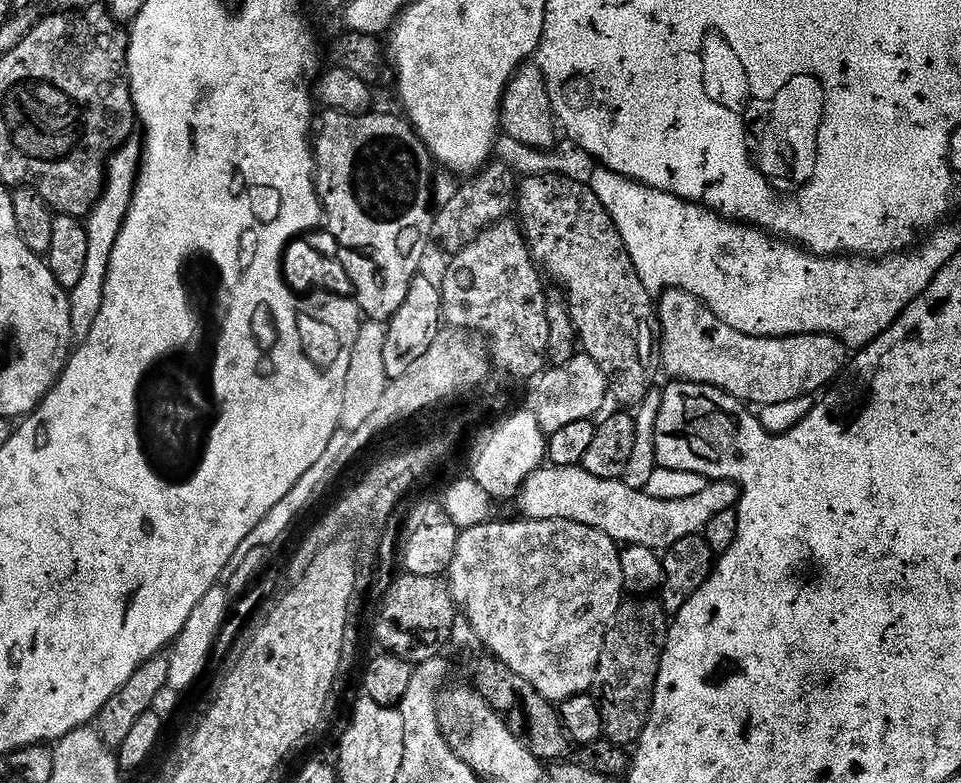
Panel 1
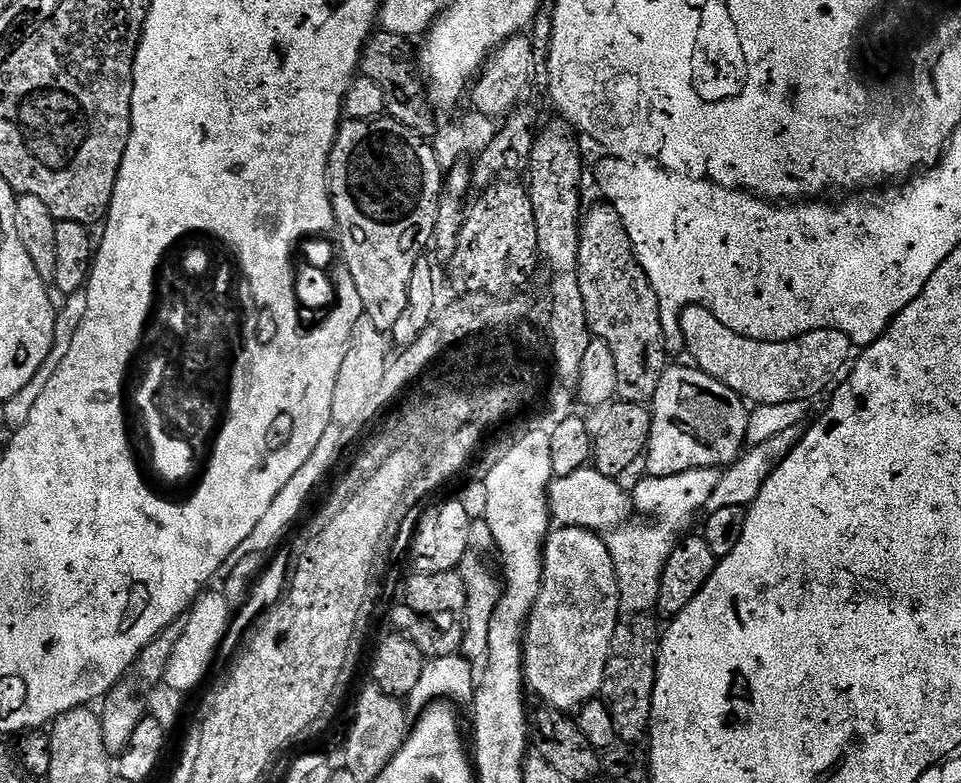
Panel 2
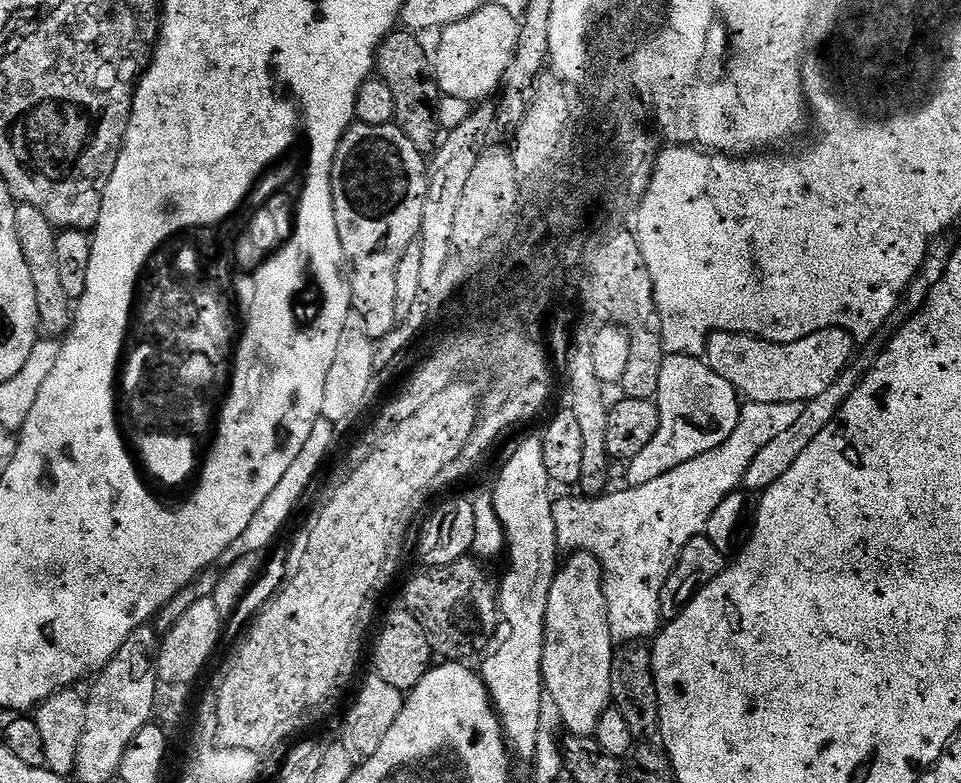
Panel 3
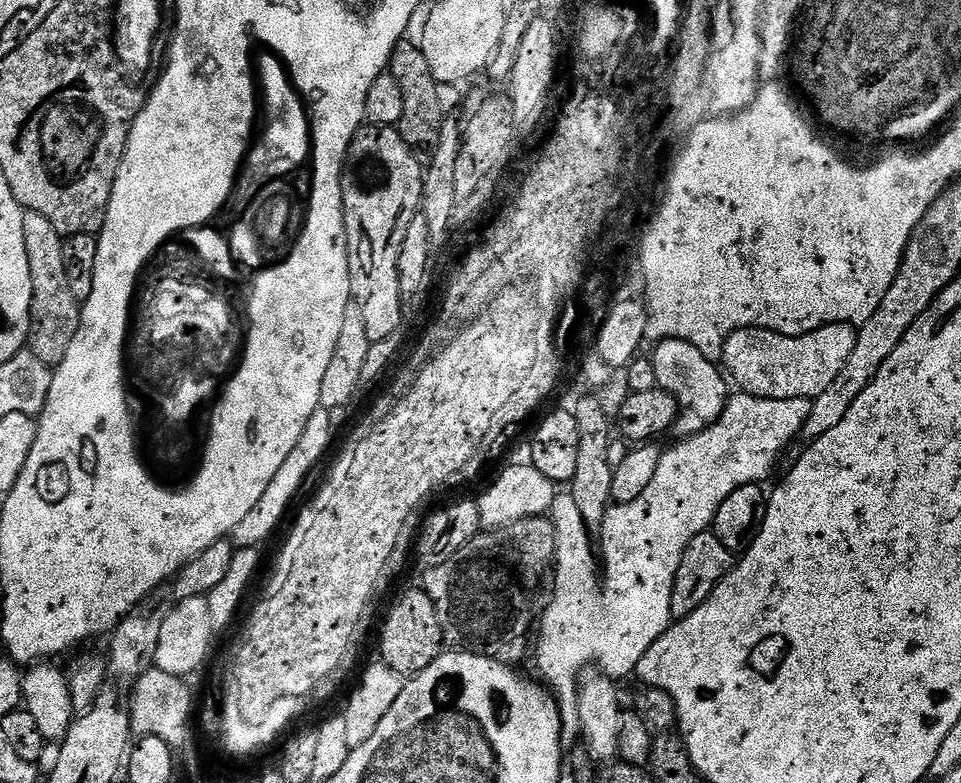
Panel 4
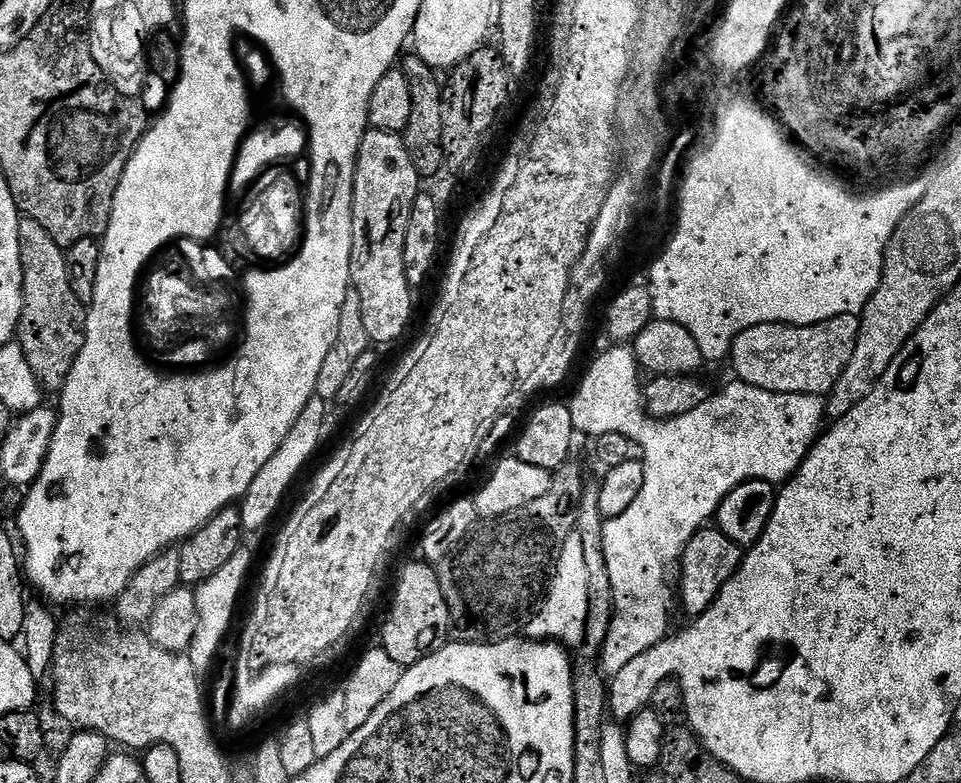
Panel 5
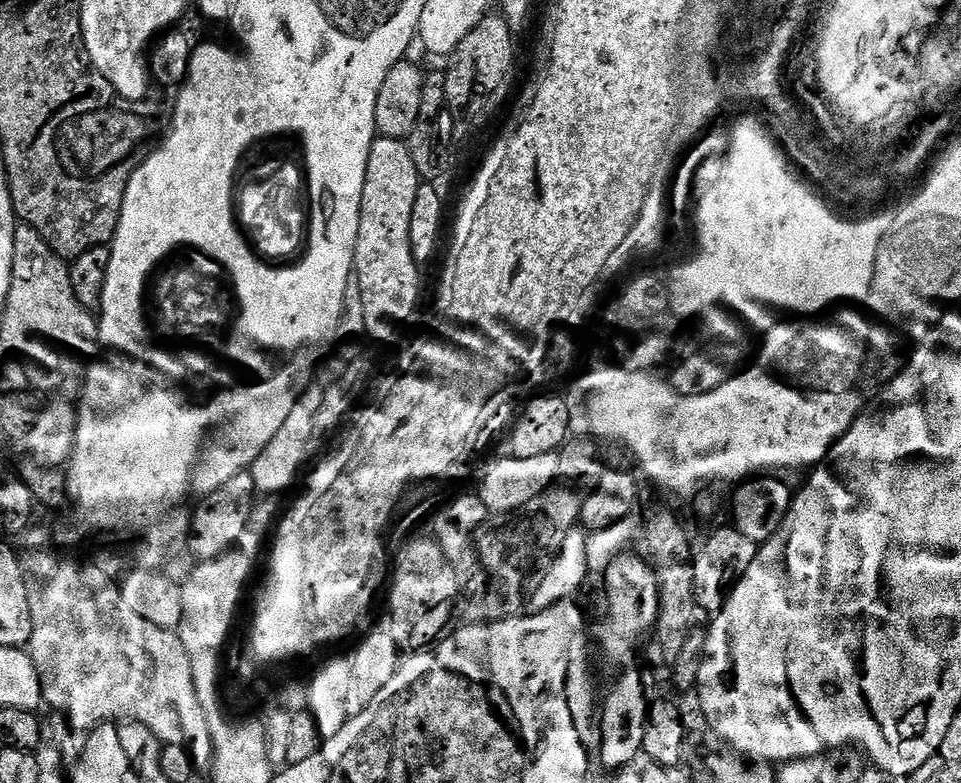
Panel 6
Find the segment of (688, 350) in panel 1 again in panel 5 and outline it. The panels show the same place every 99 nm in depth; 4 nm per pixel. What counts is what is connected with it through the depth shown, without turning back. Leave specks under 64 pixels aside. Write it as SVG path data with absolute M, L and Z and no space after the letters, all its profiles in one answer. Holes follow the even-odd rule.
M859 315L839 316L810 326L763 324L738 334L730 361L739 379L750 386L782 394L823 397L842 378L860 334Z

